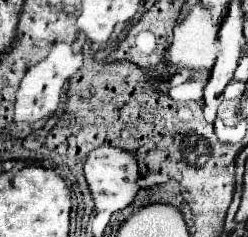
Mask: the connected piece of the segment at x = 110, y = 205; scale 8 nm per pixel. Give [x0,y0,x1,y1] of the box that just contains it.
[84,145,140,213]

